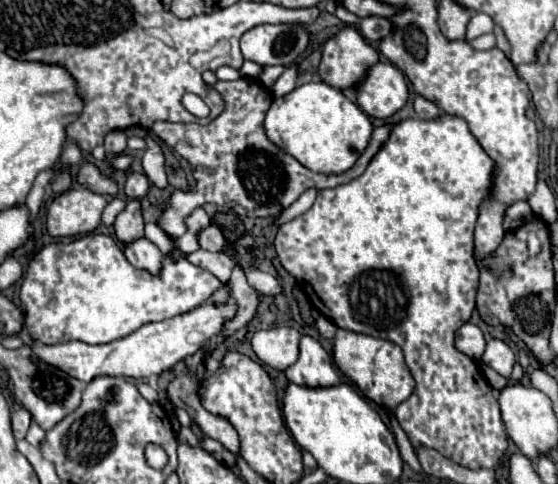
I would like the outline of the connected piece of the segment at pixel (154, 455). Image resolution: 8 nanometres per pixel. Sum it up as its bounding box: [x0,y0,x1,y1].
[145,444,163,468]

